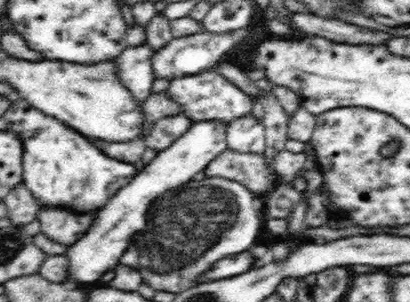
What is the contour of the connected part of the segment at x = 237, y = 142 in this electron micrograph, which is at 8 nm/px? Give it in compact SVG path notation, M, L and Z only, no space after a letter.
M252 114L235 118L226 128L227 146L239 153L257 153L265 158L266 130L262 121Z

